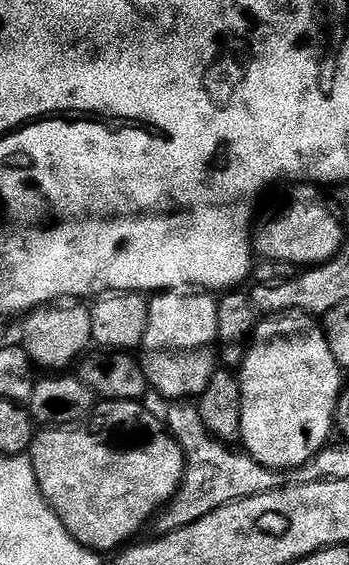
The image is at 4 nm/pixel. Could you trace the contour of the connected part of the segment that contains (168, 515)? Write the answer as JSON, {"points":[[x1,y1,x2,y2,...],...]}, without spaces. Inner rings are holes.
{"points":[[176,402,169,408,172,409,166,415,166,427,184,455,184,477,176,497,155,517,157,533,173,532,182,526,190,526,190,522,206,518,206,514,218,510,223,504,233,504,242,498,266,494,281,487,279,471,262,466,247,452,214,439,206,430,200,409,195,403]]}

